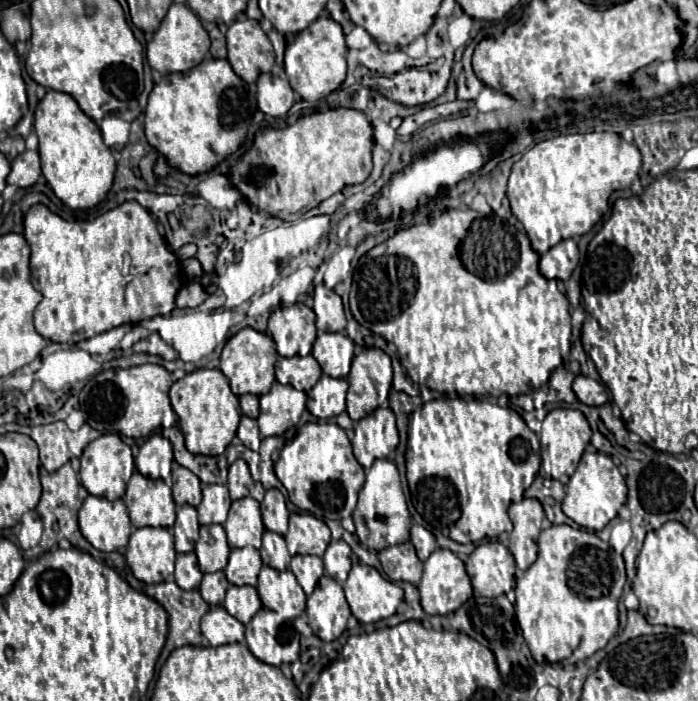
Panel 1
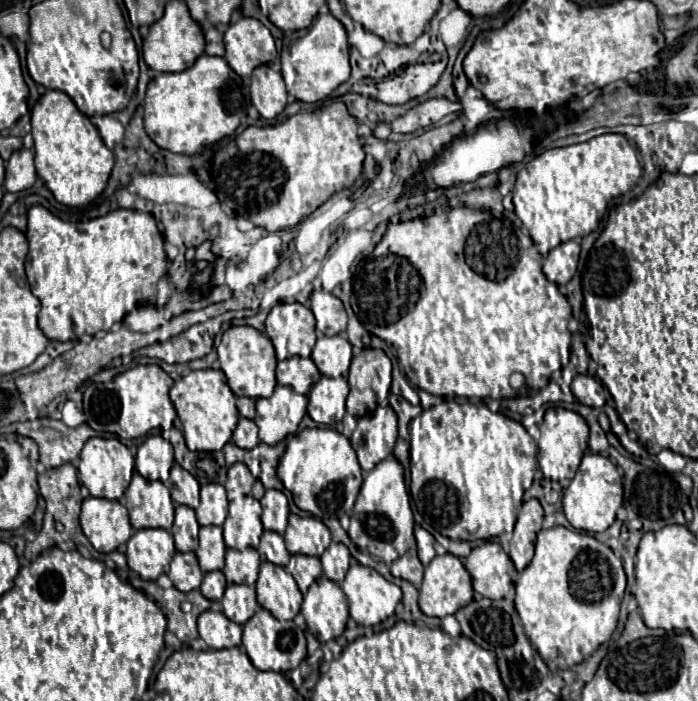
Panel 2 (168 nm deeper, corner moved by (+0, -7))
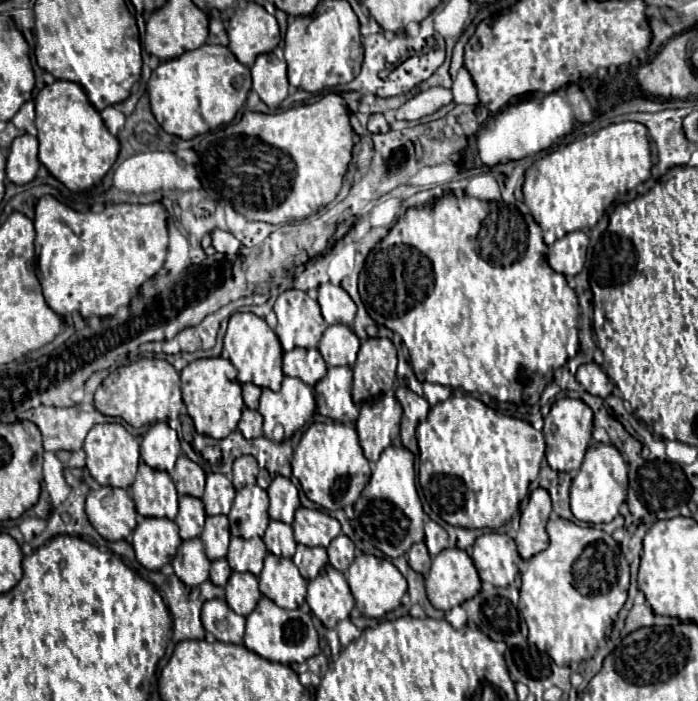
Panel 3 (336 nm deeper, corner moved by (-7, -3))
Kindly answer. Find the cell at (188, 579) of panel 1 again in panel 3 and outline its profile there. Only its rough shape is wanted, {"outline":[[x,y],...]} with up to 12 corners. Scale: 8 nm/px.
{"outline":[[199,537],[183,541],[173,559],[185,585],[209,579],[211,561]]}

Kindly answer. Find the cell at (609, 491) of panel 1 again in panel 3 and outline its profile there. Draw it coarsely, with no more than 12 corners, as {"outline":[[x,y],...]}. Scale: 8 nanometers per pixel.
{"outline":[[593,445],[571,483],[571,511],[609,523],[627,499],[627,463]]}

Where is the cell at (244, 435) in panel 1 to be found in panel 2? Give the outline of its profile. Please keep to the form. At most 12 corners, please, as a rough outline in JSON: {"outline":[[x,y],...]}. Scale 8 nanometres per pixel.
{"outline":[[240,417],[232,441],[242,449],[260,443],[256,423]]}

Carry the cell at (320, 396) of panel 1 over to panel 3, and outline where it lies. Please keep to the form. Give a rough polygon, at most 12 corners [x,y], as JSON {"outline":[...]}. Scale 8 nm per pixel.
{"outline":[[329,367],[315,385],[317,411],[353,423],[353,371]]}

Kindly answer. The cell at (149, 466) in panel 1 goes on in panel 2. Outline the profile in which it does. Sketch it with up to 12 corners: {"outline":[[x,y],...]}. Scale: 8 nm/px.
{"outline":[[150,435],[136,453],[136,471],[167,481],[174,462],[170,441]]}

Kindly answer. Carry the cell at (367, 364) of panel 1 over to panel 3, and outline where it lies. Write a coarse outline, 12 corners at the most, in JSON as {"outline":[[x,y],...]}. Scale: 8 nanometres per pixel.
{"outline":[[387,337],[361,343],[353,401],[393,389],[397,351]]}

